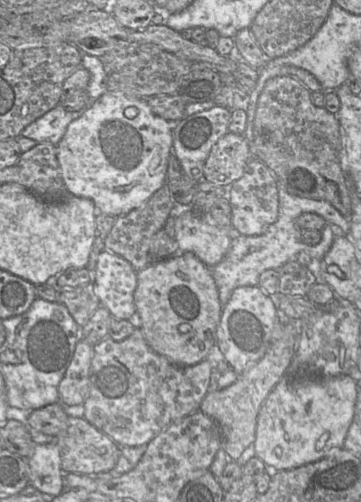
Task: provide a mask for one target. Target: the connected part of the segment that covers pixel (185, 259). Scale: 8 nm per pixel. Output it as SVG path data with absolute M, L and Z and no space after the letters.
M178 252L164 260L154 260L143 270L137 272L137 288L134 292L136 306L135 322L141 329L148 346L157 354L164 356L178 366L193 366L206 359L216 343L216 331L223 307L218 289L206 266L191 252Z

